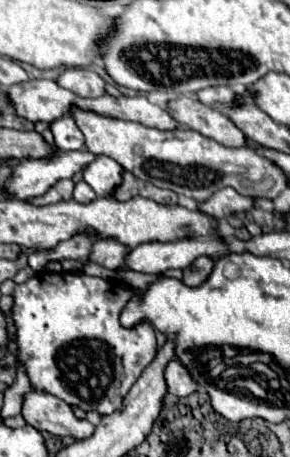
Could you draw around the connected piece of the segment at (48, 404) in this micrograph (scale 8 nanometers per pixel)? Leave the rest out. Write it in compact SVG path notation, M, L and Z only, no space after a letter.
M41 391L25 395L23 417L31 427L59 437L87 439L95 431L95 425L89 419L77 419L65 401Z

